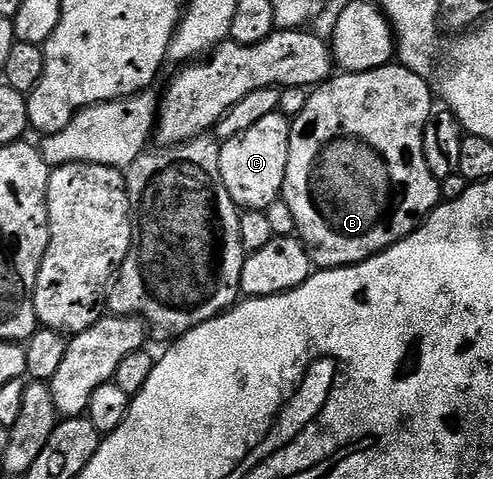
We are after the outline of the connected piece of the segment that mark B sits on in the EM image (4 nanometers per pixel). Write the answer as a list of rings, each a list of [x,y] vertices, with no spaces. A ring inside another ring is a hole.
[[[390,63],[375,71],[342,72],[340,75],[330,77],[329,80],[316,86],[310,92],[307,107],[303,107],[300,115],[292,118],[291,121],[291,147],[285,172],[283,200],[287,203],[287,207],[291,207],[291,215],[295,215],[296,236],[300,237],[301,242],[304,243],[310,259],[318,270],[342,269],[348,265],[358,265],[368,257],[374,257],[377,253],[382,253],[384,249],[390,249],[395,243],[410,237],[421,225],[421,222],[438,205],[442,204],[441,182],[437,180],[435,175],[431,175],[423,151],[423,135],[427,127],[427,119],[433,114],[434,108],[435,93],[430,82],[426,78],[415,75],[415,71],[411,71],[400,63]]]

